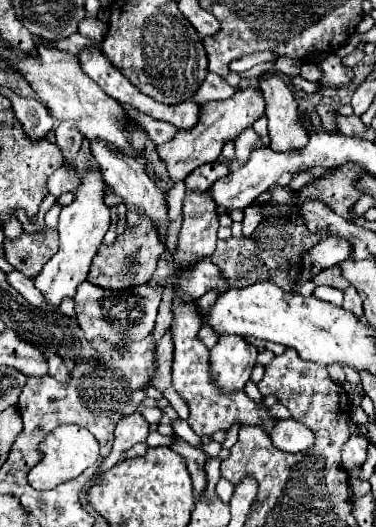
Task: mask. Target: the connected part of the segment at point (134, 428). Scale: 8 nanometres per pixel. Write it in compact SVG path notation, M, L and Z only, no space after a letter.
M135 411L135 413L131 413L131 415L125 415L125 417L117 423L113 449L111 449L111 453L105 457L105 461L99 465L97 475L105 473L105 471L111 469L117 461L121 461L121 459L123 459L123 451L127 451L127 449L133 447L135 443L145 441L145 439L147 439L147 433L149 433L149 423L141 417L139 411Z

